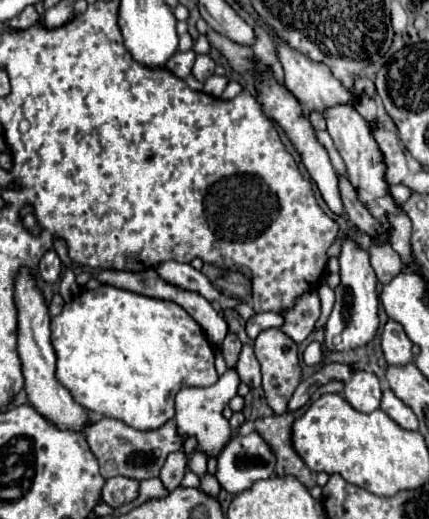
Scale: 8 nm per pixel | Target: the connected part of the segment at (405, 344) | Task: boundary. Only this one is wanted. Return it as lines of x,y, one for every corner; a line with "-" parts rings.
387,321
381,333
381,347
389,365
407,365
413,361
413,343
405,335
403,327
395,321

